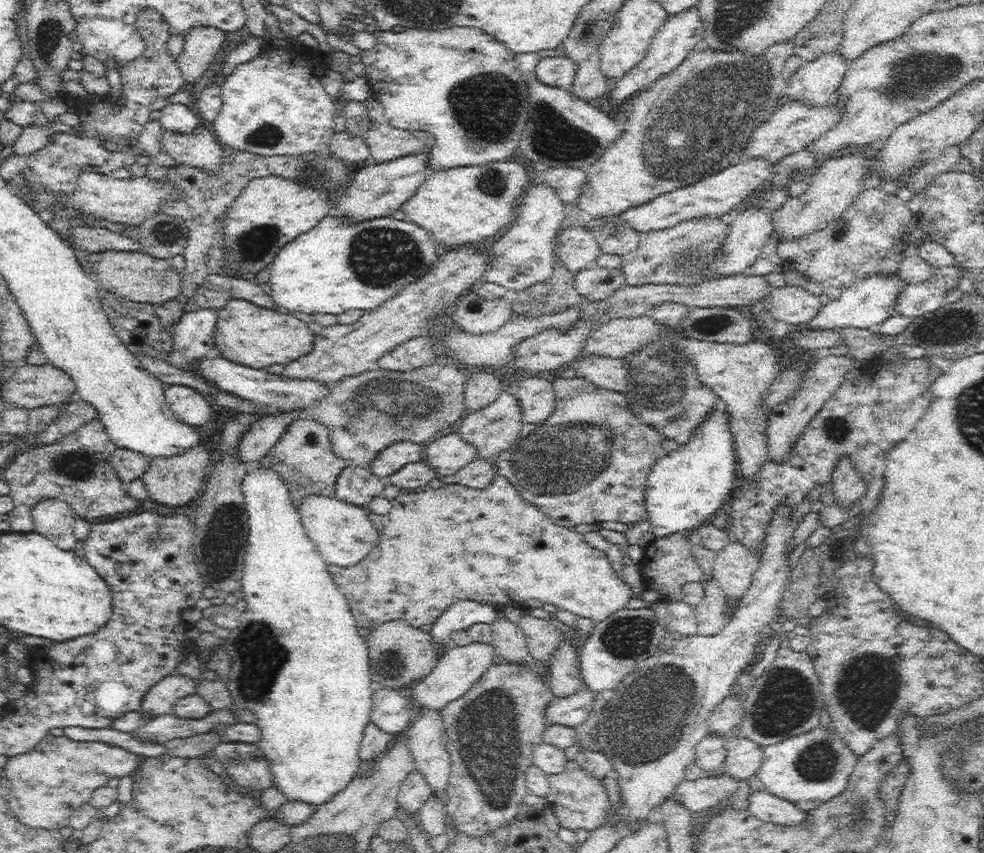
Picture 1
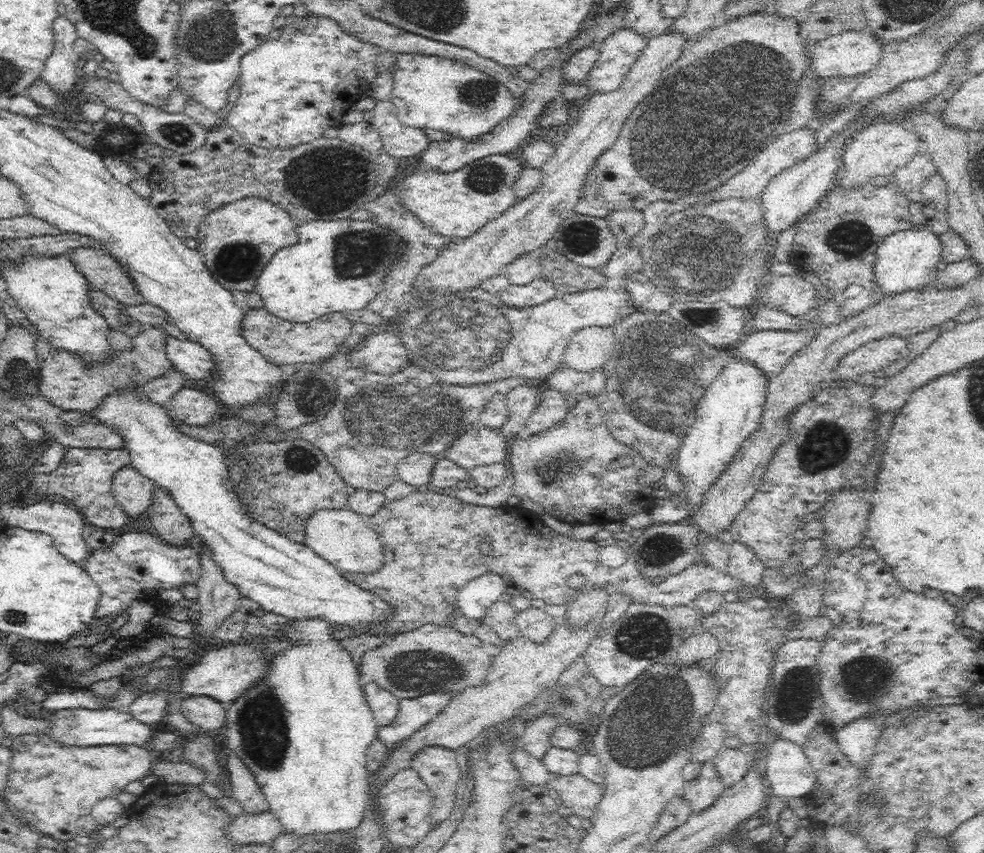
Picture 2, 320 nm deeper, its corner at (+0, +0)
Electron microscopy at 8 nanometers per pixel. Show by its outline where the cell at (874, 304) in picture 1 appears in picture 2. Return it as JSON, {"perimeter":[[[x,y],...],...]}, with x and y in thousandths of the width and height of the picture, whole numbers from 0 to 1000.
{"perimeter":[[[943,265],[931,270],[916,270],[901,277],[890,293],[888,305],[888,329],[896,339],[898,347],[907,347],[922,340],[935,340],[947,333],[952,321],[951,314],[957,298],[954,277],[943,270]]]}

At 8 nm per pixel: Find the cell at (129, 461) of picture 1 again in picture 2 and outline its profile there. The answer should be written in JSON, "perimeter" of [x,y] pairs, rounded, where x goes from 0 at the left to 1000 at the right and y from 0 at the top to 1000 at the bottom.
{"perimeter":[[[133,545],[124,546],[114,563],[116,584],[132,608],[140,608],[150,600],[157,572],[158,567]]]}

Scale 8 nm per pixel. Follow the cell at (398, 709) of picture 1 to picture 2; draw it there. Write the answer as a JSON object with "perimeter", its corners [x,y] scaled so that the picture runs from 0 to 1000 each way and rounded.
{"perimeter":[[[378,798],[368,803],[374,828],[378,831],[380,844],[386,853],[392,853],[400,846],[405,831],[405,818],[395,809]]]}

